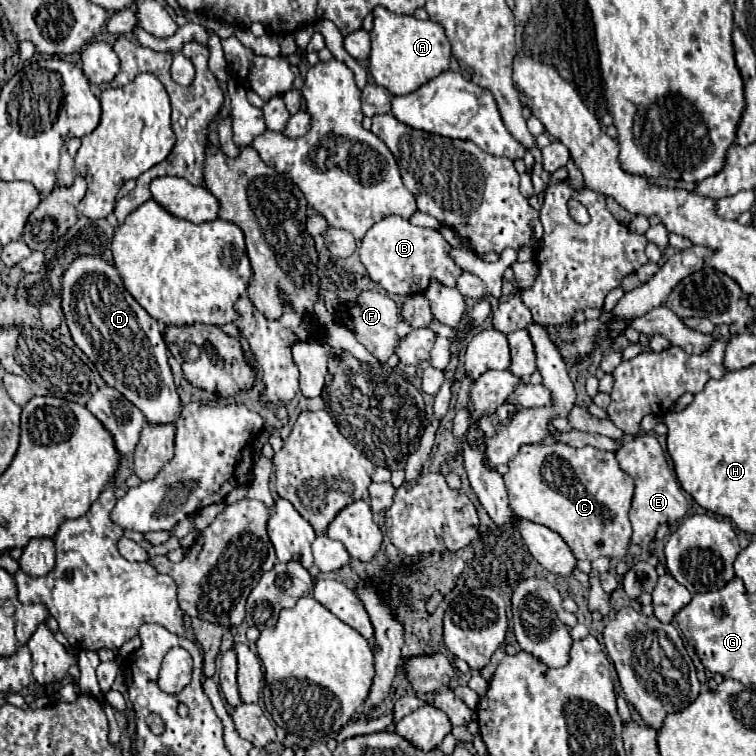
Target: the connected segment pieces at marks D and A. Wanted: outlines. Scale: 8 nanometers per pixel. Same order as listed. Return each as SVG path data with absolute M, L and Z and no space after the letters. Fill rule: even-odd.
M79 255L61 277L61 309L75 345L89 357L107 385L123 393L135 407L143 411L149 423L173 423L179 417L179 395L167 363L167 347L161 337L159 323L127 293L117 269L99 255Z
M385 7L373 9L369 73L377 85L383 85L393 95L409 95L429 79L449 69L451 47L441 25L419 21L413 15L395 15Z

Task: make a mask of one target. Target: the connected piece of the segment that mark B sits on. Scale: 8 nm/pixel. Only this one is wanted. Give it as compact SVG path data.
M389 215L367 231L367 235L361 241L359 255L361 263L365 265L369 277L375 283L379 283L391 295L407 297L425 293L433 281L443 283L447 287L455 287L463 271L455 265L451 249L453 247L443 239L443 235L437 229L415 227L399 215Z

